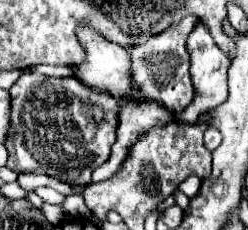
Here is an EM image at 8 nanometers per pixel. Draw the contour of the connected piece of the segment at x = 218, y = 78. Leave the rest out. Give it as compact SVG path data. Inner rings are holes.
M197 22L195 30L191 32L187 48L189 48L189 54L191 54L191 80L195 84L195 100L183 112L179 112L177 118L181 118L181 122L195 124L199 112L205 112L207 108L215 108L215 106L223 104L223 100L227 100L227 70L229 70L231 62L217 48L211 34L207 32L207 28L203 28L201 22Z

